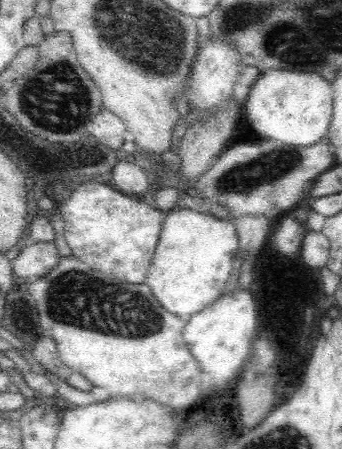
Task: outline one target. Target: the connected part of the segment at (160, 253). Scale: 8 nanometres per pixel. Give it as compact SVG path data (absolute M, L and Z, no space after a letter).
M186 206L174 207L170 211L164 212L159 240L144 283L153 290L155 298L161 302L161 306L165 310L169 310L177 316L189 318L191 314L203 310L205 306L213 304L213 301L222 296L233 268L231 264L233 264L237 252L238 238L233 222L191 210Z

